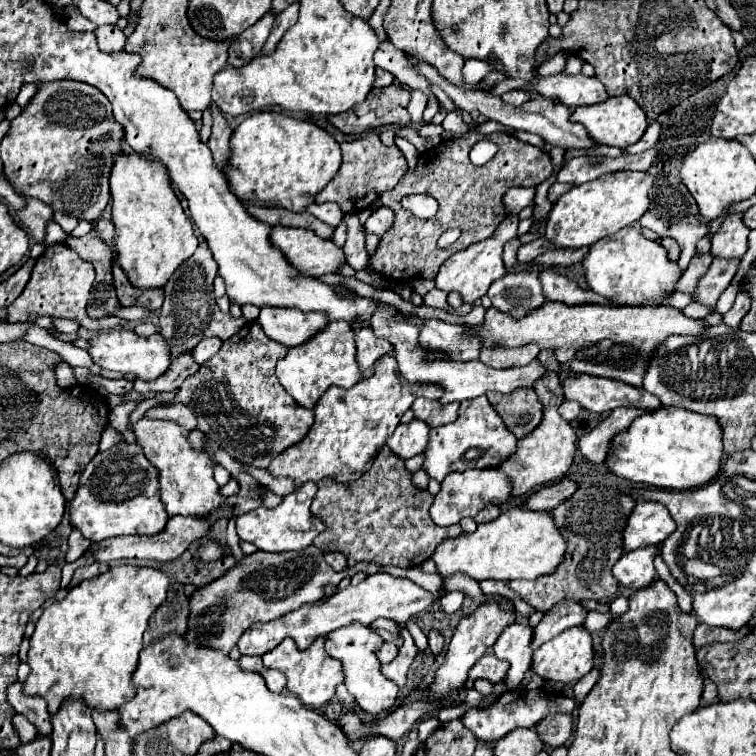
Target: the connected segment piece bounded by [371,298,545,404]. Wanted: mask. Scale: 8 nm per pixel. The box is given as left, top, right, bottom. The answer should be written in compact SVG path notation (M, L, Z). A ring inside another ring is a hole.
M371 298L375 302L375 314L371 316L371 328L377 336L387 338L393 344L393 356L399 362L401 374L409 382L433 382L433 384L443 384L445 394L441 398L443 404L451 402L463 402L463 400L473 400L487 390L495 390L501 394L511 394L517 388L533 388L535 380L539 380L545 374L545 366L535 358L525 366L517 368L491 368L483 364L481 360L471 360L471 362L455 362L455 360L425 360L425 350L419 346L419 328L411 322L395 322L395 318L401 314L401 310L393 304L381 302L377 298Z

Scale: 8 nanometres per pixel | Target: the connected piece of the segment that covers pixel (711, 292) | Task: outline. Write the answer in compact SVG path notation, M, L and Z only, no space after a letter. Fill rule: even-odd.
M713 258L709 270L697 282L697 288L691 294L693 300L699 302L699 304L705 304L709 308L715 308L715 304L717 304L719 296L723 294L723 290L731 284L739 262L741 262L739 258L731 258L731 260L727 260L727 258Z

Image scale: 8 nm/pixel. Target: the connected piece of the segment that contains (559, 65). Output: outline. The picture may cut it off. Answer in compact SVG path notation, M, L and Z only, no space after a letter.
M559 52L559 54L555 54L555 58L551 58L539 66L539 74L551 76L551 74L559 74L563 68L565 68L565 58L563 58L563 52Z

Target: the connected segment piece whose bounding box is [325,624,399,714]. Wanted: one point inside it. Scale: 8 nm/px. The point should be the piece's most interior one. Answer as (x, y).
(354, 646)

